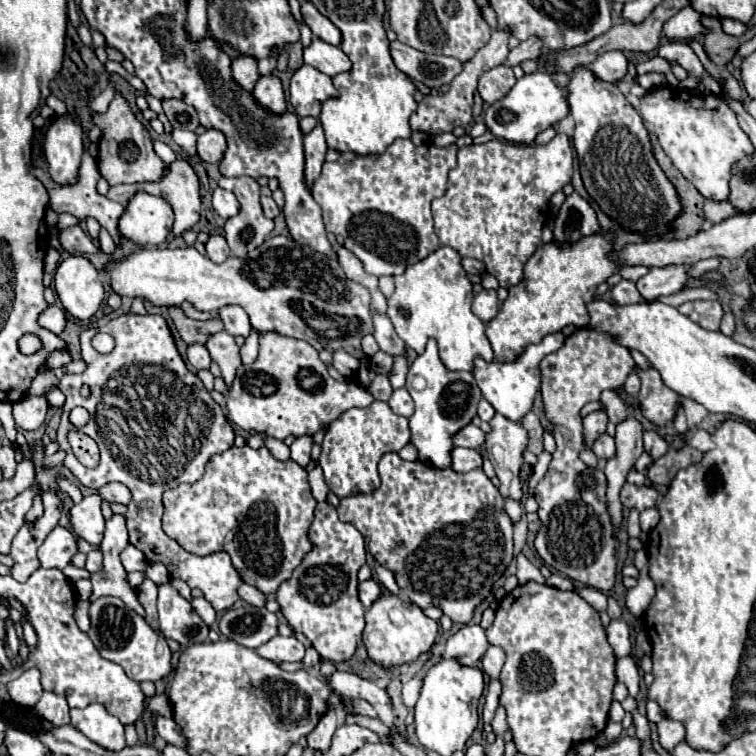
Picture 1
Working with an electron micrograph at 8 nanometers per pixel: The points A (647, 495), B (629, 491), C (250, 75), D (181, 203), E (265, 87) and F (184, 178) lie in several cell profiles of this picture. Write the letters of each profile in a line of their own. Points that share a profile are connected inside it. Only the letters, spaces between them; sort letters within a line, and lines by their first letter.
A B
C
D F
E

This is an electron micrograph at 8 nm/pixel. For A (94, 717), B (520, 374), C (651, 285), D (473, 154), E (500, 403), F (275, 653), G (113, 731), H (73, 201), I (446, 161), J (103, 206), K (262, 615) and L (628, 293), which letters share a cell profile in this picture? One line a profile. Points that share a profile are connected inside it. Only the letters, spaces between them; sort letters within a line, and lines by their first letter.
A G
B E
C
D
F
H J
I
K
L

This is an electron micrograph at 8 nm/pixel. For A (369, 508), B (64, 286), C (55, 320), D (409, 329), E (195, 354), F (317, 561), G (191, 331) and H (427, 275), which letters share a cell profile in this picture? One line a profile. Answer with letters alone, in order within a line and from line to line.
A
B
C
D H
E
F
G

